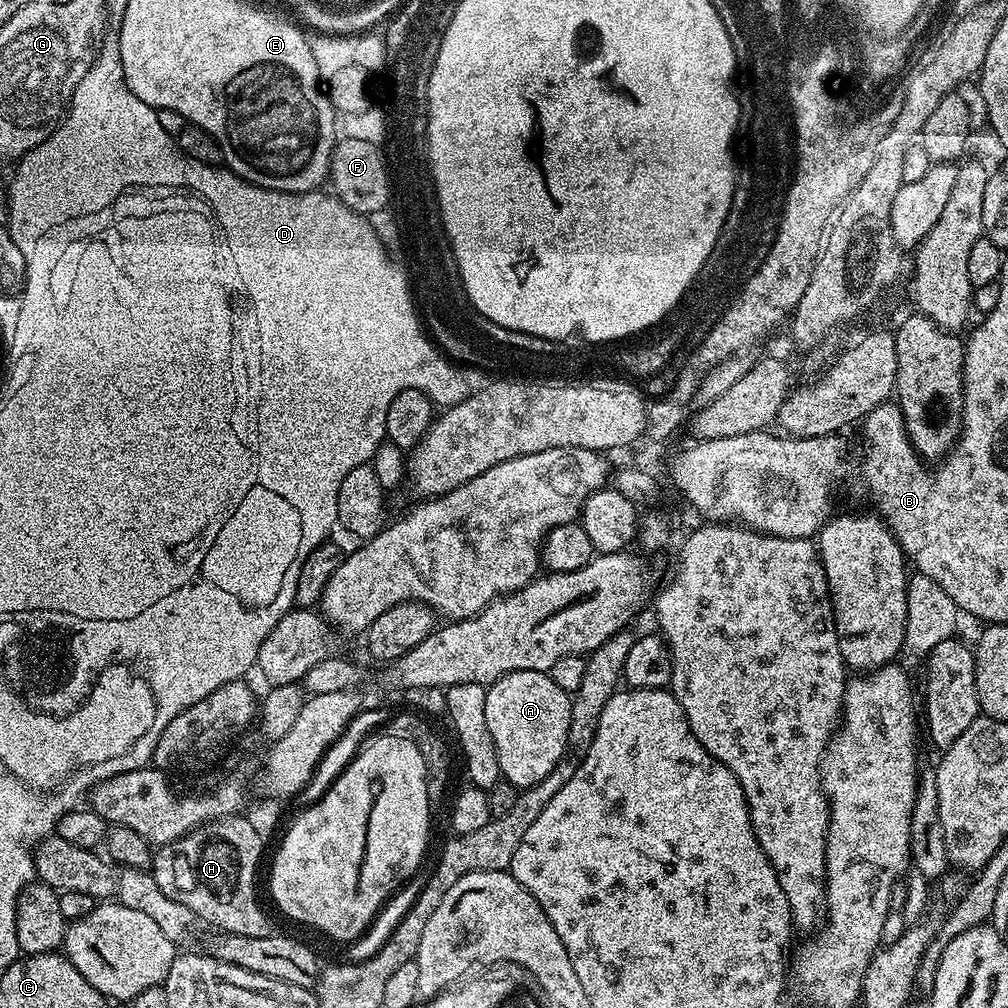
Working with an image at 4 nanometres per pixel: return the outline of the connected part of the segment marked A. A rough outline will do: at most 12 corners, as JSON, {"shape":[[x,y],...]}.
{"shape":[[548,672],[487,685],[501,777],[533,788],[569,751],[572,696]]}

